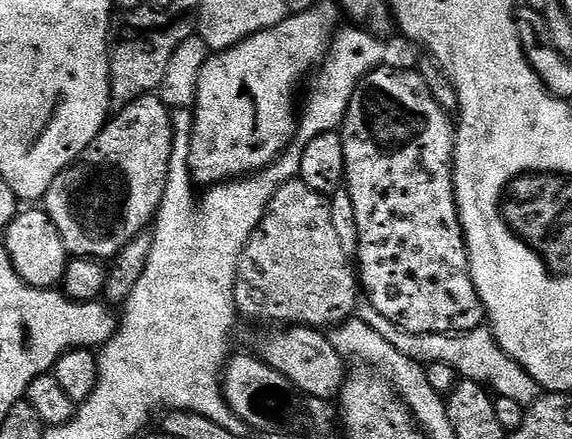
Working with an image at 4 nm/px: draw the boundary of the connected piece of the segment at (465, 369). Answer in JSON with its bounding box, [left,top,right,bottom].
[353,300,542,406]

